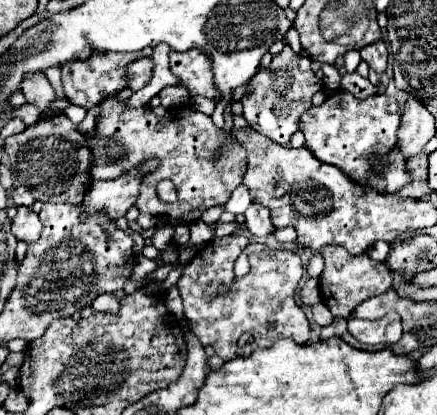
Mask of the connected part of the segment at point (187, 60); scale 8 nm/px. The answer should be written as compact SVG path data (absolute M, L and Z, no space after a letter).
M172 50L170 70L174 76L182 80L182 86L188 88L190 96L206 96L206 98L220 96L220 92L216 92L216 86L214 86L212 62L208 60L208 56L204 56L204 52Z

